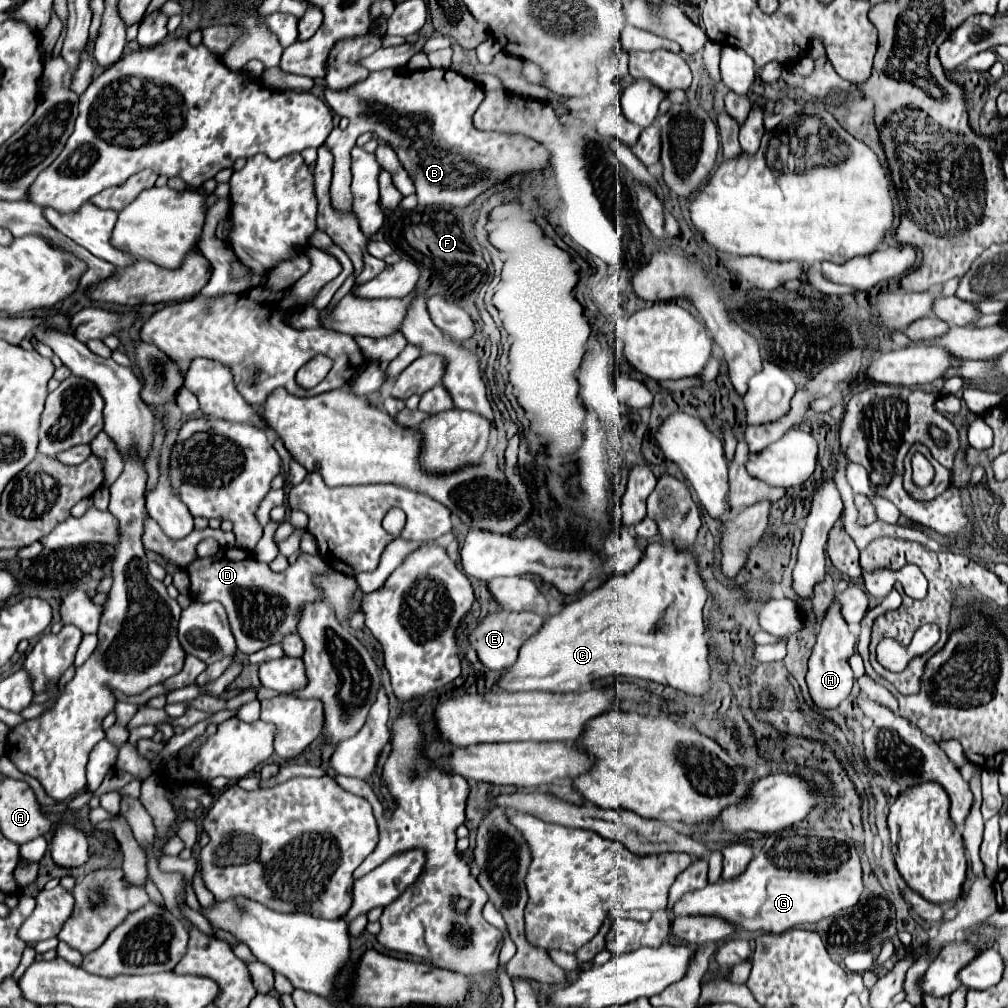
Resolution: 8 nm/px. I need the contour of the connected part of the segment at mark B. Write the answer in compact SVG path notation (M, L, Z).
M395 70L371 72L367 80L349 88L349 92L325 90L325 102L337 114L349 114L349 126L344 130L333 128L323 146L333 154L333 180L331 180L331 200L339 212L351 212L351 148L363 132L375 132L379 140L389 142L397 152L403 168L409 172L421 206L447 204L457 208L467 208L479 194L493 188L497 182L505 182L513 174L537 172L549 168L551 152L525 136L505 136L501 132L481 132L473 126L473 112L485 98L483 88L453 70L413 70L413 74L395 74Z

